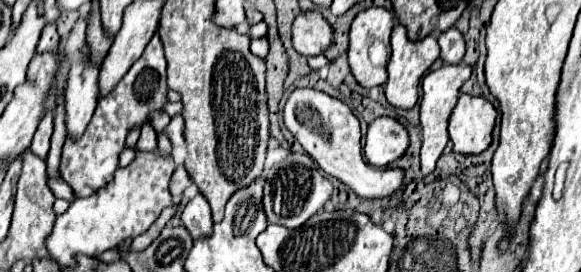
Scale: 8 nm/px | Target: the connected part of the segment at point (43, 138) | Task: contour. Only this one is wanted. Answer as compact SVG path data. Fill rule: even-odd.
M46 114L46 116L40 120L40 126L38 126L38 130L36 130L36 134L34 134L34 140L32 140L32 144L30 144L32 154L36 154L36 156L42 158L42 160L46 160L46 156L48 156L52 130L54 130L54 116L52 116L52 114Z

